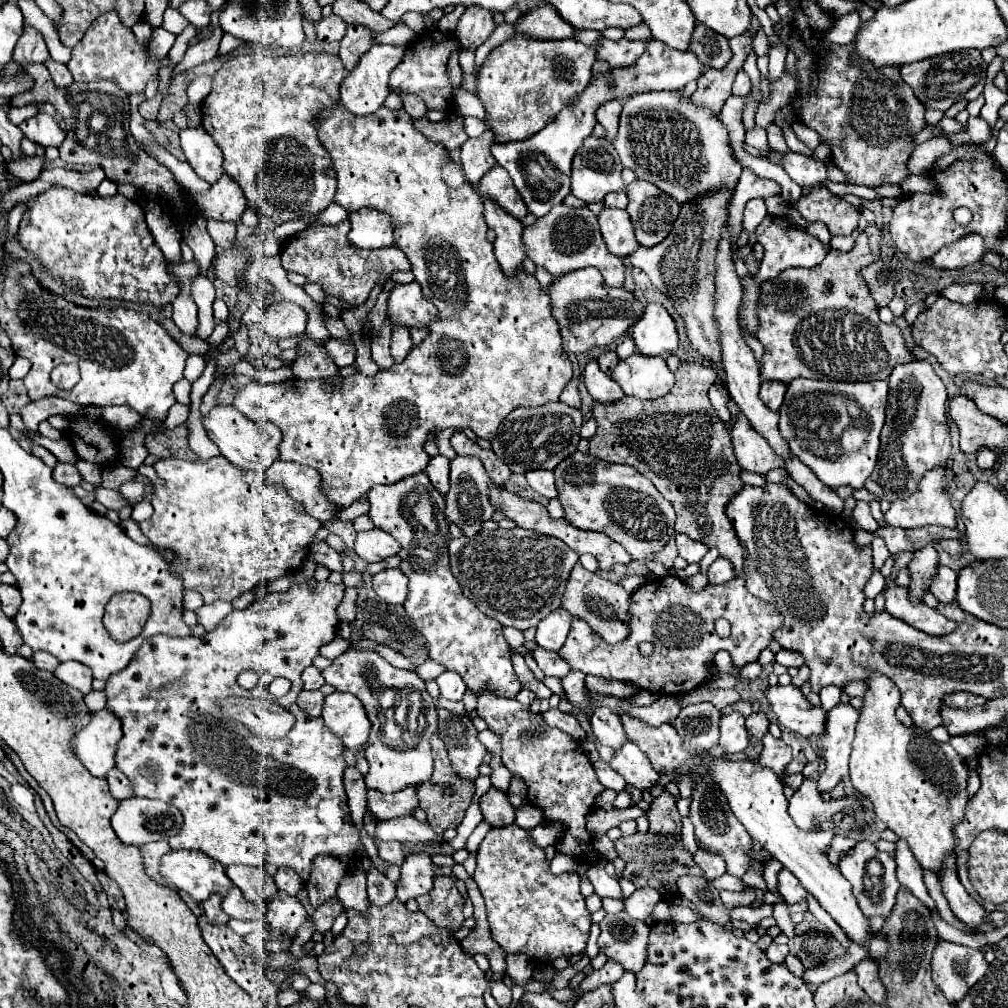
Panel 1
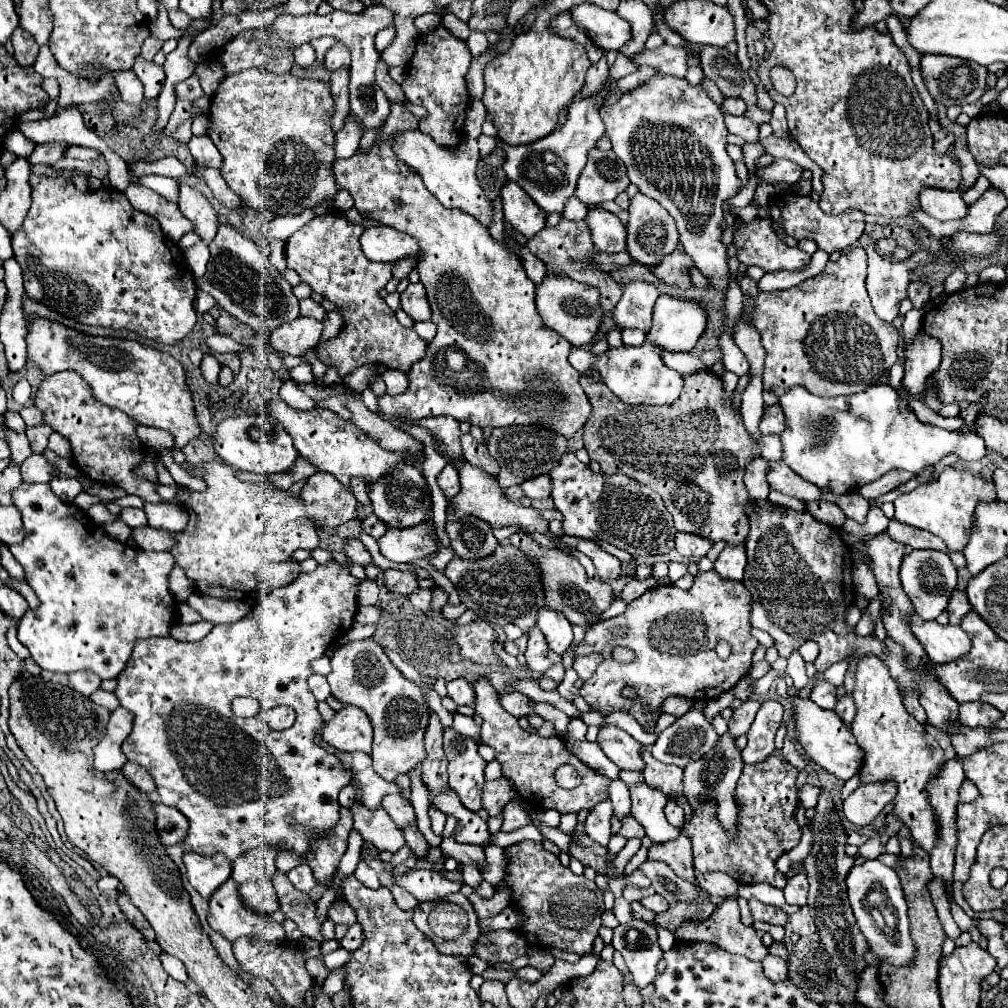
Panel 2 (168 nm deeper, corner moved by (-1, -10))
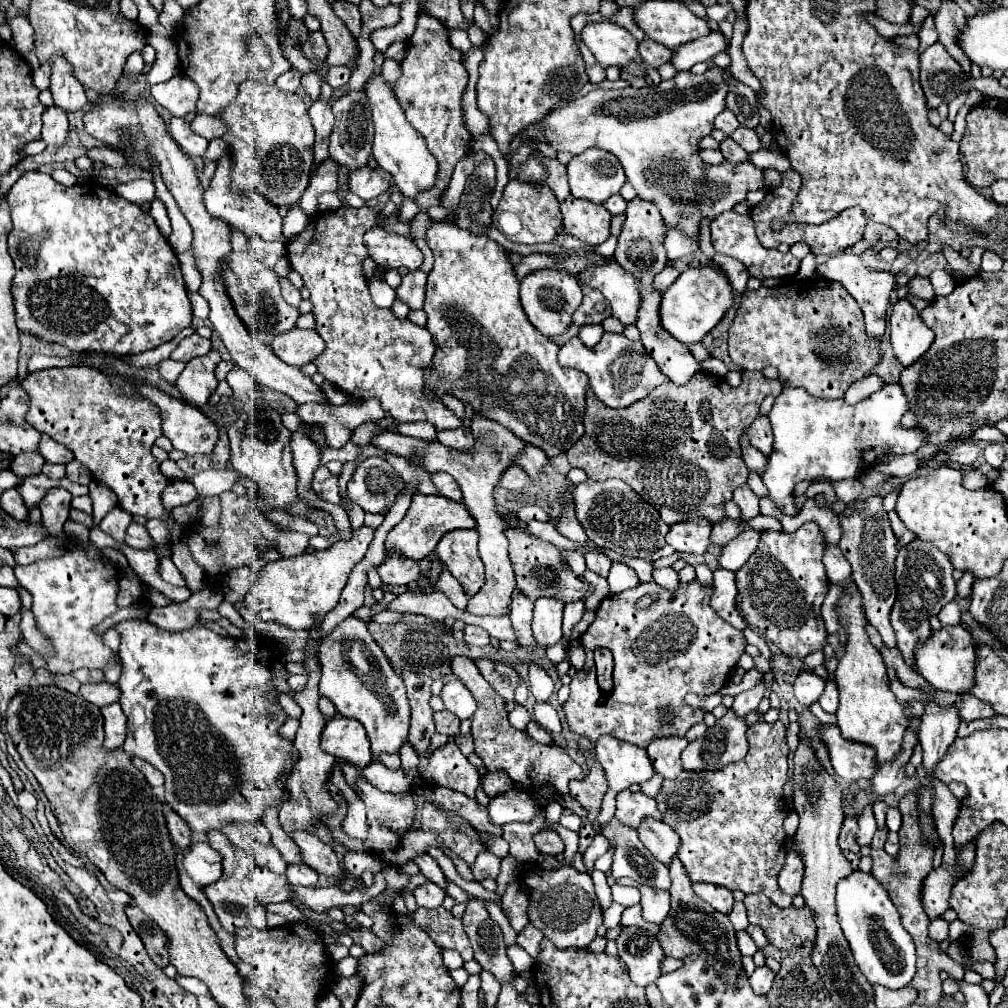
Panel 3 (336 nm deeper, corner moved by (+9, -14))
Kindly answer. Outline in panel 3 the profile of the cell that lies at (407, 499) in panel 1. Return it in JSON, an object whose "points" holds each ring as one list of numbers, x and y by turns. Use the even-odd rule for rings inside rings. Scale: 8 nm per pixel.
{"points":[[368,457,358,463,348,481,348,497,368,513,386,513,402,487,404,481,390,463]]}

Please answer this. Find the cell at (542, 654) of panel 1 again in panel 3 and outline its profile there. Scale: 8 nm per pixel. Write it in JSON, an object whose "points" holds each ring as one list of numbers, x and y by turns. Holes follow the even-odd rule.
{"points":[[516,589,512,595,512,605,510,605,510,621,512,621,512,629,518,637,518,645,528,651,536,649,536,641,534,641,532,629,530,629,532,609,534,609,532,599,528,599,522,591]]}

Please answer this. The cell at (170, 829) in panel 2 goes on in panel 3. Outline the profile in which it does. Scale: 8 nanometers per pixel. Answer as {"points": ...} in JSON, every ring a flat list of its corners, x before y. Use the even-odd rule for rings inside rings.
{"points":[[174,811,166,813,166,821,170,827,170,837,172,837,174,845,180,849,188,849,192,845,192,831,190,831,188,823,180,815,176,815]]}

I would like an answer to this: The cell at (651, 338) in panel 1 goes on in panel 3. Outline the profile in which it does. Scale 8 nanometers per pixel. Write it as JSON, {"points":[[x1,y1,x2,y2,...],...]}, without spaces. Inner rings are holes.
{"points":[[698,267,684,271,666,289,666,293,662,295,660,317,662,317,662,325,666,327,666,331,670,331,670,335,674,335,684,345,690,345,702,341,702,337,718,325,718,321,732,305,734,305,732,285,724,275,724,271,716,267]]}

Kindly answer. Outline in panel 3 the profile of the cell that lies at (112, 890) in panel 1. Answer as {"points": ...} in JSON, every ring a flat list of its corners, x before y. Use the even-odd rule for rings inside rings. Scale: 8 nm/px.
{"points":[[130,905,126,913,128,913,128,919,130,919,134,931,140,935,148,955,152,957,152,961,158,967,166,967,168,965,168,937,166,937,166,933,136,905]]}

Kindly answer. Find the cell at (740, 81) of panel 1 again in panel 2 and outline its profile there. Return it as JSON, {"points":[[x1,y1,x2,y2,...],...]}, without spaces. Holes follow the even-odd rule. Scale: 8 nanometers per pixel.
{"points":[[730,97,730,99,724,101,724,111,730,113,730,115,744,115,746,103,740,97]]}

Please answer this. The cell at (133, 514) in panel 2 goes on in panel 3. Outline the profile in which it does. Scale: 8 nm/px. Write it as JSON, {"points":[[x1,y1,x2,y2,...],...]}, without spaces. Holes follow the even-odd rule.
{"points":[[132,523,126,531,126,539,124,539,130,547,134,549,152,549,154,547,154,541,148,533,148,529,144,525,138,525,138,523]]}

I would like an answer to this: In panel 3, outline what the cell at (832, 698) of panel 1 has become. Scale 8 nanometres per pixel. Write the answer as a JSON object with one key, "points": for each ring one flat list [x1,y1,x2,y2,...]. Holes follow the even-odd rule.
{"points":[[812,671,798,673,798,677,794,681,794,695,804,707,810,707,812,703,816,703,820,699,822,691,824,691,824,679,820,679]]}

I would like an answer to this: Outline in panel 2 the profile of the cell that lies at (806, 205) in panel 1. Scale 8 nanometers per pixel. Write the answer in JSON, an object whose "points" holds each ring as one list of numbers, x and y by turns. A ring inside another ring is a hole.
{"points":[[780,193,780,195,776,195,770,201,770,215,772,215,774,221,778,221,786,229,786,233,790,237,814,239,818,243,818,247,828,251,828,253,846,249,864,231,864,213,862,211,852,209,852,211,844,211,840,215,828,215,818,207,818,203,812,201,812,197,802,197,802,195,796,195,796,193]]}

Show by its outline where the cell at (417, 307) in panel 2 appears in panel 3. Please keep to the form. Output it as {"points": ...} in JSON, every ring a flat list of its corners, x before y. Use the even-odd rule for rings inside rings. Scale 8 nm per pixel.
{"points":[[410,271,402,277,402,283,396,289,396,293,410,309,422,309,426,277,428,277,428,273,424,273,424,271]]}

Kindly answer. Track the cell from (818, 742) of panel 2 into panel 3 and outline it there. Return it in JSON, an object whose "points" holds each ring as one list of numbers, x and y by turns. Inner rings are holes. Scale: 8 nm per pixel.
{"points":[[824,725,820,735,830,749,830,759,838,777,846,781,872,779,874,771,880,769,874,747,844,739,836,725]]}

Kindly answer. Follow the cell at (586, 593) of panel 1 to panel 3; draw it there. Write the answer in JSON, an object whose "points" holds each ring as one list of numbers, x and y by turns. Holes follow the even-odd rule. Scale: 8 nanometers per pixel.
{"points":[[506,529,506,537,510,541,508,553,510,553,512,567,514,567,516,583,524,595,528,595,532,601,536,601,542,595,558,595,558,599,564,599,566,603,586,597,586,591,588,591,586,585,568,567,560,549,556,549,552,543,540,541,538,537,522,529]]}

